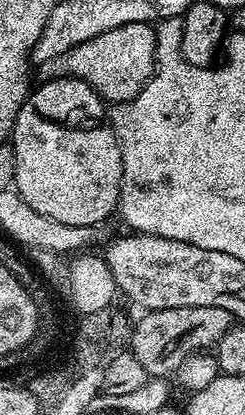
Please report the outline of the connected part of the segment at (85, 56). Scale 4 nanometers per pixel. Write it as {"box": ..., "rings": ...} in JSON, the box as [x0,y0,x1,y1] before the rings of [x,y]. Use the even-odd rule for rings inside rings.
{"box":[44,23,157,104],"rings":[[[135,23],[132,27],[120,27],[104,31],[99,37],[83,45],[75,45],[66,55],[44,64],[44,74],[49,77],[65,76],[82,79],[98,92],[106,104],[130,103],[137,92],[149,84],[149,78],[157,70],[157,45],[154,28],[148,23]],[[69,59],[69,69],[64,69]]]}

